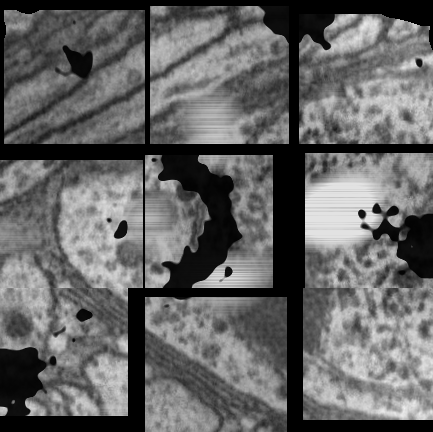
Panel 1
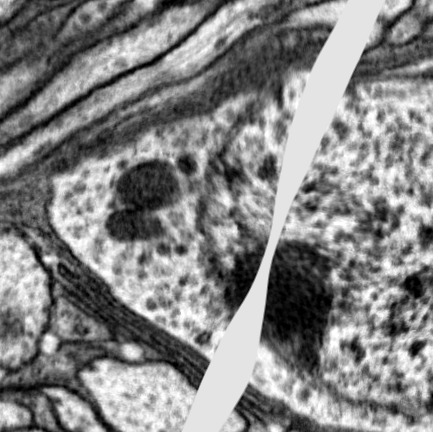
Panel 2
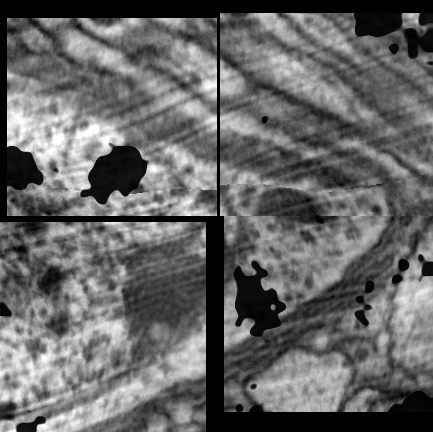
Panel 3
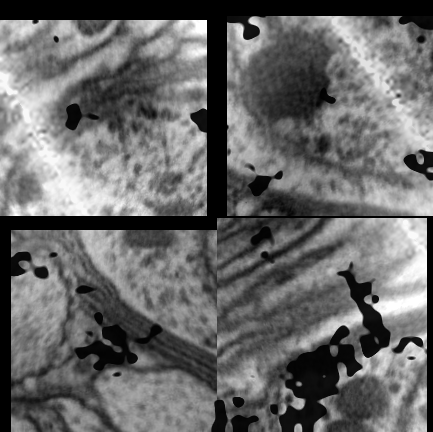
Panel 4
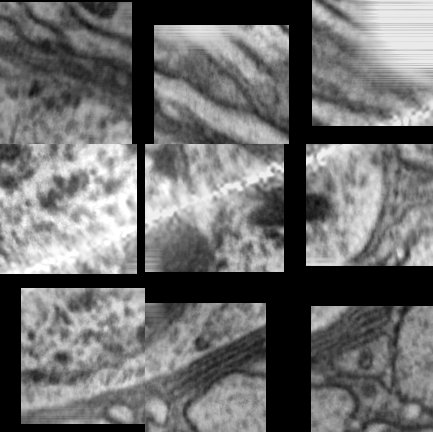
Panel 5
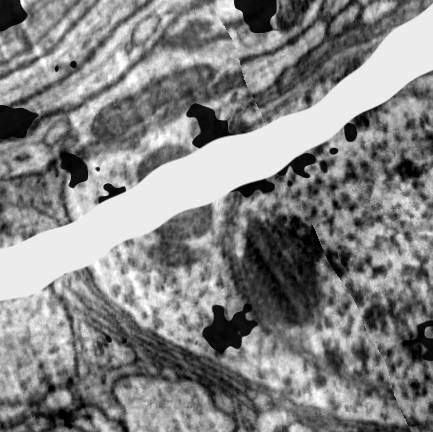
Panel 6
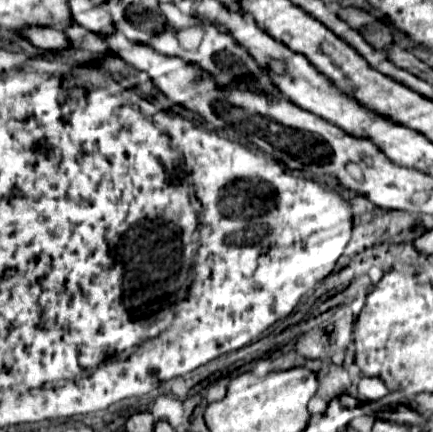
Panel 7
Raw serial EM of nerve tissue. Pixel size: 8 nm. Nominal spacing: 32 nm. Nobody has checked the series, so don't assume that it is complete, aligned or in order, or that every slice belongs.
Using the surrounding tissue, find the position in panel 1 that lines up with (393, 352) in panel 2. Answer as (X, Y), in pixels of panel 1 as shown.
(402, 334)

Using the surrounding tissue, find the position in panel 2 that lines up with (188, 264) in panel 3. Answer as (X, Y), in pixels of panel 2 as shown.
(254, 261)

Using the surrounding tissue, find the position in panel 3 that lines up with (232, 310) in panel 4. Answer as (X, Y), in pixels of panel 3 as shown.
(376, 116)

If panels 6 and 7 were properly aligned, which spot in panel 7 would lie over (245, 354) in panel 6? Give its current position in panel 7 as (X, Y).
(193, 347)

